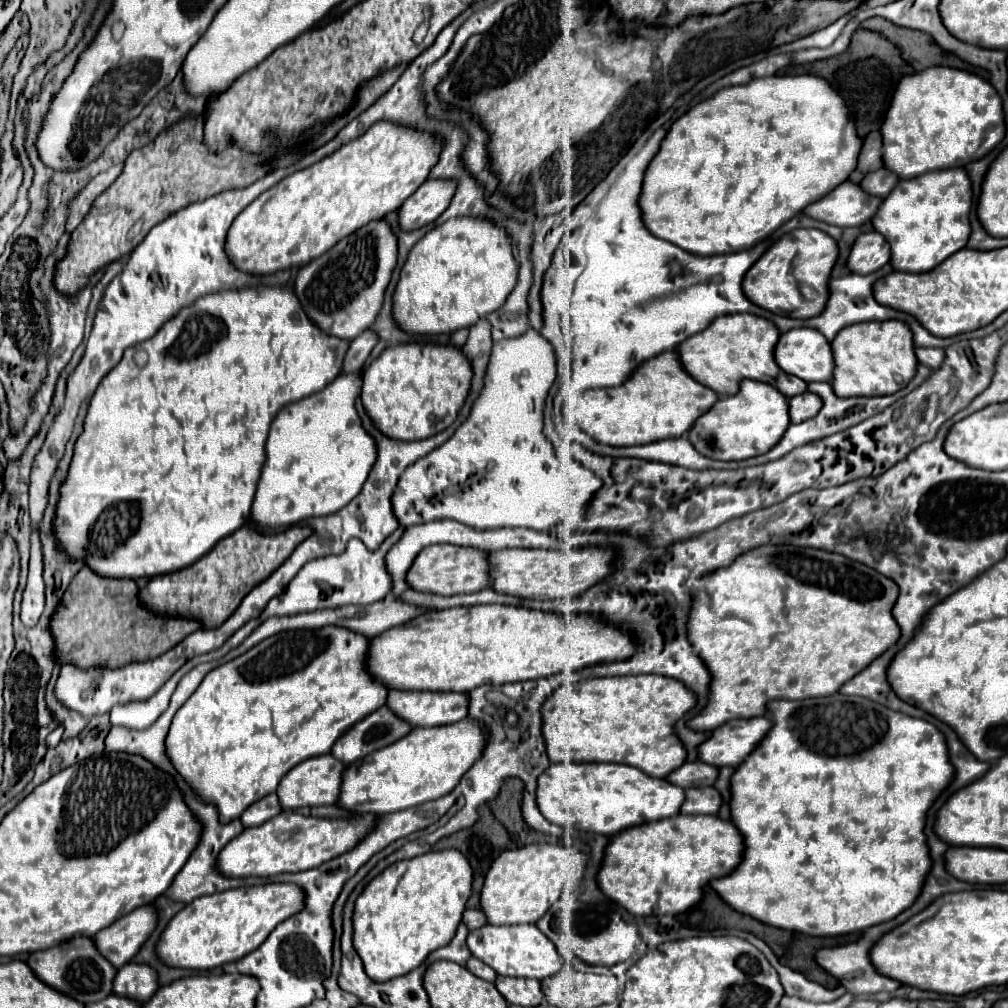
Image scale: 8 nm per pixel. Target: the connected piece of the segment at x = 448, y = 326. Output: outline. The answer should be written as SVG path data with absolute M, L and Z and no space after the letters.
M453 218L427 232L409 252L401 268L399 282L393 292L393 320L395 324L415 336L451 334L473 326L479 318L501 308L517 280L517 260L513 242L493 222L485 218Z

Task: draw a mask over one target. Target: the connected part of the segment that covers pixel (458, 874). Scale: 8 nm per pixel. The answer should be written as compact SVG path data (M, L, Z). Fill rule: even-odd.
M437 850L415 856L411 860L399 860L377 874L357 896L353 908L353 948L363 962L365 974L375 982L403 976L405 972L417 968L429 956L429 952L449 944L471 894L471 880L471 866L457 850Z

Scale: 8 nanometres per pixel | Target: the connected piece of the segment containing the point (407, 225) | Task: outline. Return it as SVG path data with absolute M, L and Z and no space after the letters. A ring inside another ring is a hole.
M427 180L401 204L397 216L399 228L409 232L431 224L449 206L453 194L455 184L449 184L449 180Z

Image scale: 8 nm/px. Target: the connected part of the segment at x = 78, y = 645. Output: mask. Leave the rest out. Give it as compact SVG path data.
M83 566L65 590L55 614L51 616L51 636L55 642L55 662L73 664L81 670L119 668L131 662L145 662L177 646L187 634L199 630L195 620L157 616L137 600L133 580L109 580Z

